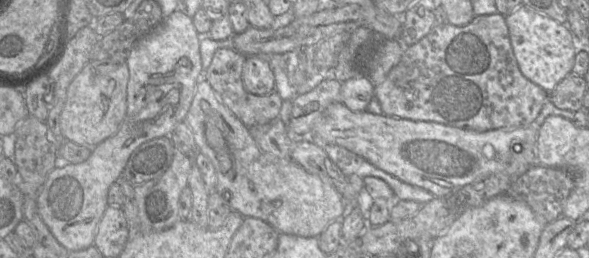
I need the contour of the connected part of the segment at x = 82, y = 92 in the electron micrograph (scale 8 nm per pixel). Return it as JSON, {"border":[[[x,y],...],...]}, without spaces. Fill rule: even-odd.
{"border":[[[89,61],[68,86],[59,121],[63,137],[78,145],[94,148],[112,136],[126,114],[128,79],[126,62]]]}

